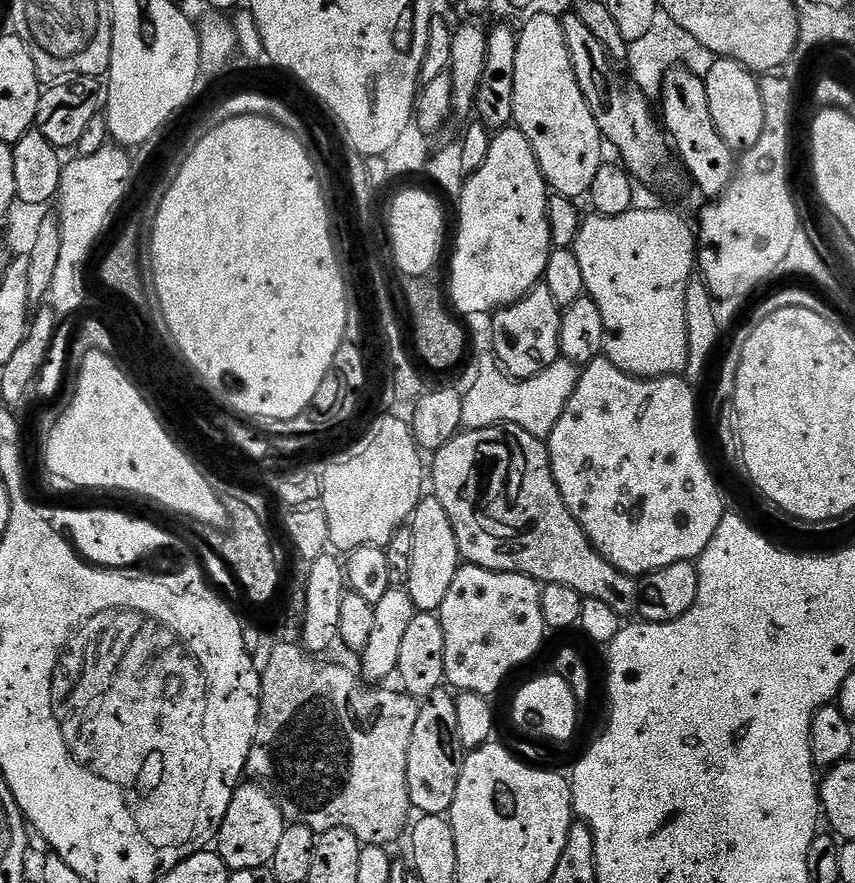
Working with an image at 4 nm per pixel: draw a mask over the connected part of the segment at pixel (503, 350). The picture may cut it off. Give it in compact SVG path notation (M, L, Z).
M543 282L536 285L527 296L510 306L499 309L491 317L492 348L497 360L508 375L516 380L537 376L542 370L561 359L560 318L562 309L554 302L550 290Z

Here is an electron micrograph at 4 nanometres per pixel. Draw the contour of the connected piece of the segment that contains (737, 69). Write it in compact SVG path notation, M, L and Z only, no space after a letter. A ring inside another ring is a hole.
M716 58L712 60L708 76L704 77L704 85L706 86L706 98L710 98L710 115L714 118L714 126L718 126L718 134L722 134L726 146L730 146L733 152L743 154L758 142L762 133L763 110L759 79L738 62Z

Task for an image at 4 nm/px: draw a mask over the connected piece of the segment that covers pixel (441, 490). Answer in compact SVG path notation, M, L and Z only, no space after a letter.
M516 425L494 426L488 428L467 429L457 433L457 436L437 451L430 462L430 486L438 502L442 502L446 514L450 514L450 522L454 526L454 538L458 538L458 550L461 561L473 564L479 568L485 568L491 572L517 572L523 576L529 576L531 580L539 580L541 585L561 584L570 586L570 590L578 590L578 594L585 598L598 598L598 602L606 602L614 614L622 618L628 618L631 612L635 613L640 607L640 585L633 577L625 576L617 570L590 542L590 538L584 532L583 526L570 514L562 494L554 482L553 470L549 462L547 443L539 436L534 436L528 431L522 430Z

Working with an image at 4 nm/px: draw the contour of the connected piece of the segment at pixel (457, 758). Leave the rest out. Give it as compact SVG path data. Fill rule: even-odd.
M441 686L434 689L429 696L423 697L418 710L418 723L414 726L414 738L410 738L408 793L417 813L425 816L451 813L465 755L462 742L458 738L456 696L447 687Z

